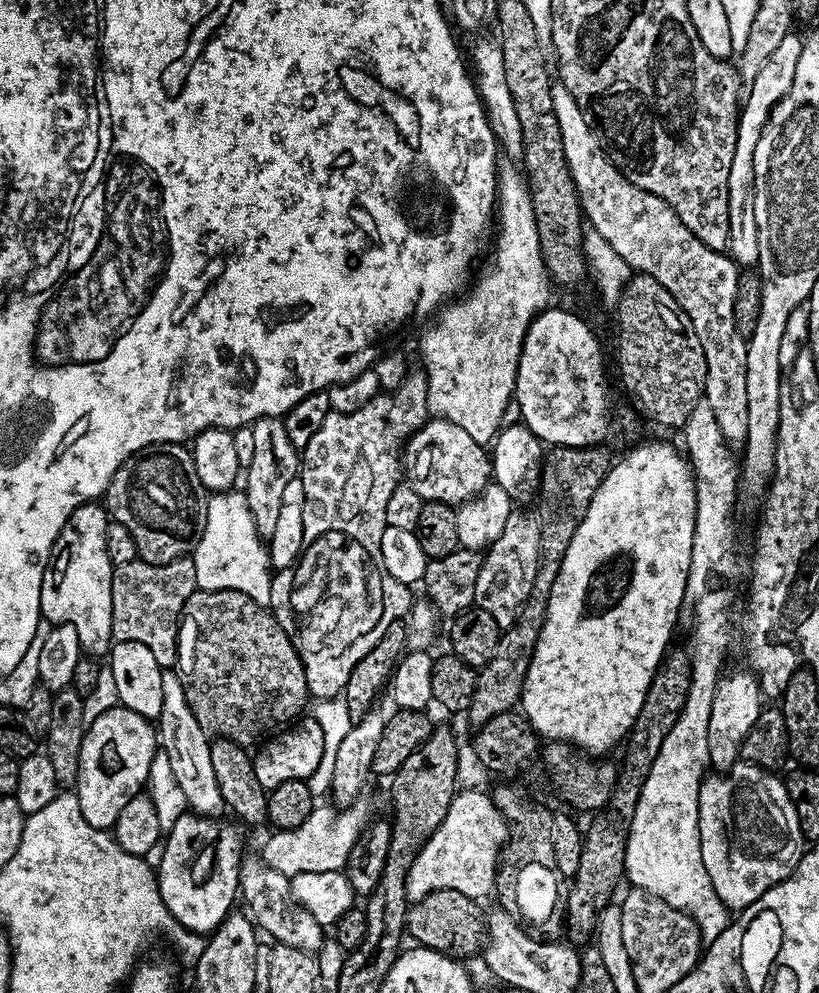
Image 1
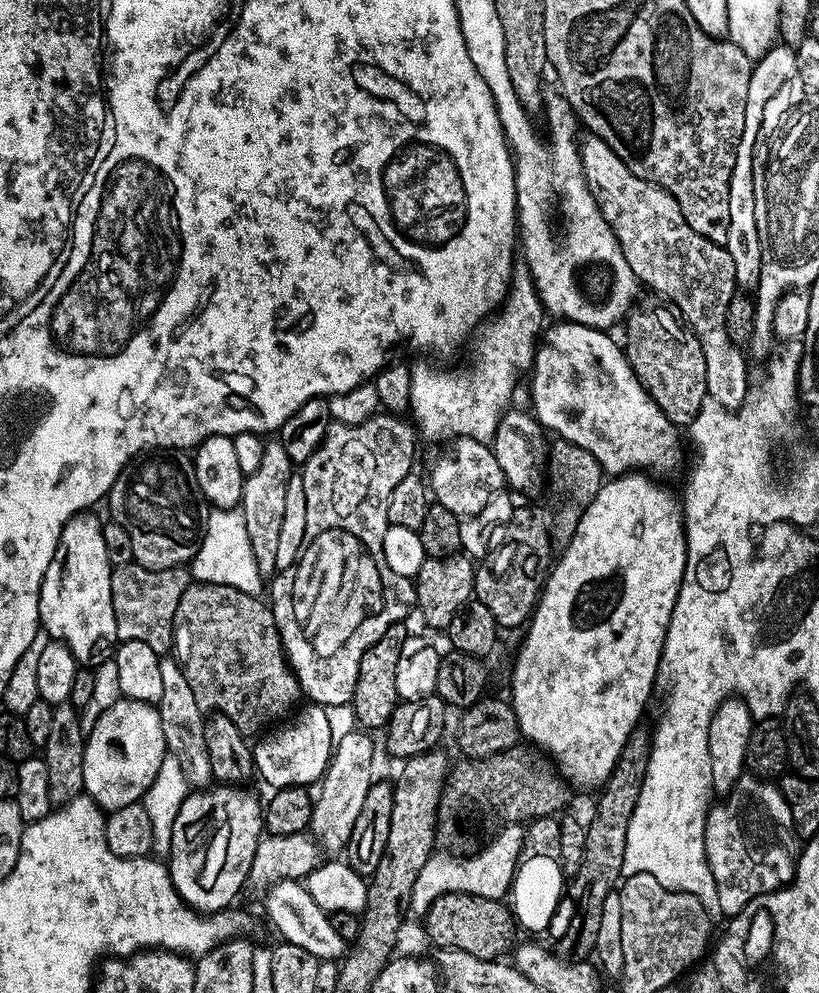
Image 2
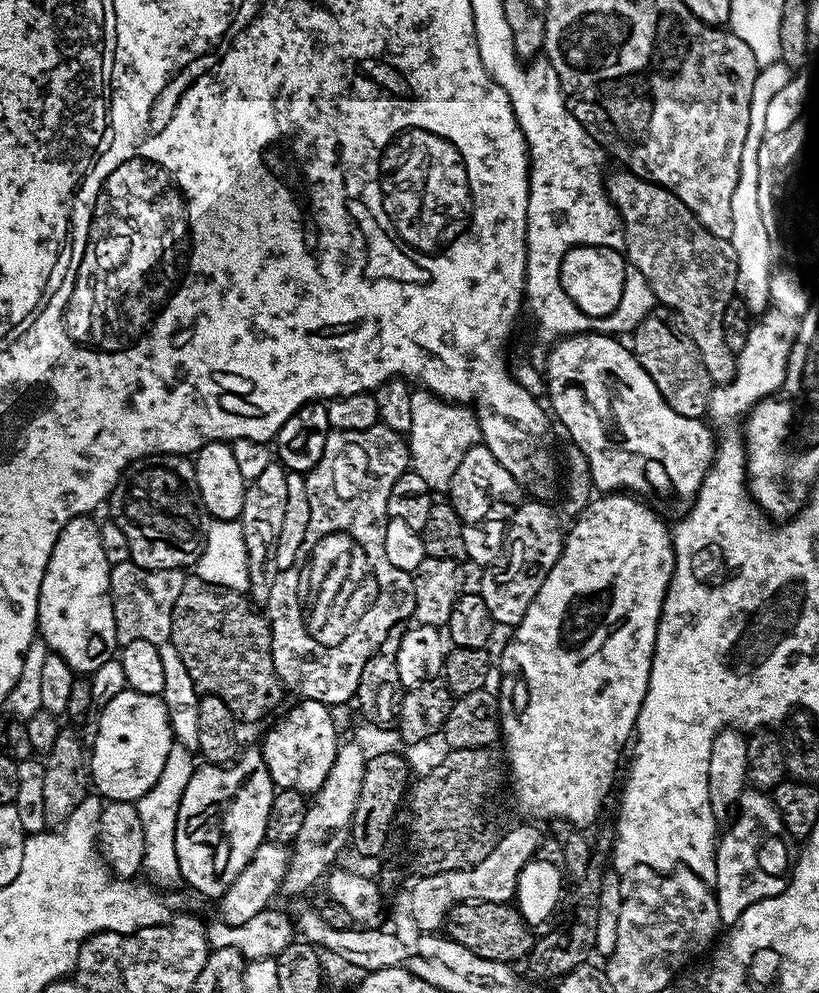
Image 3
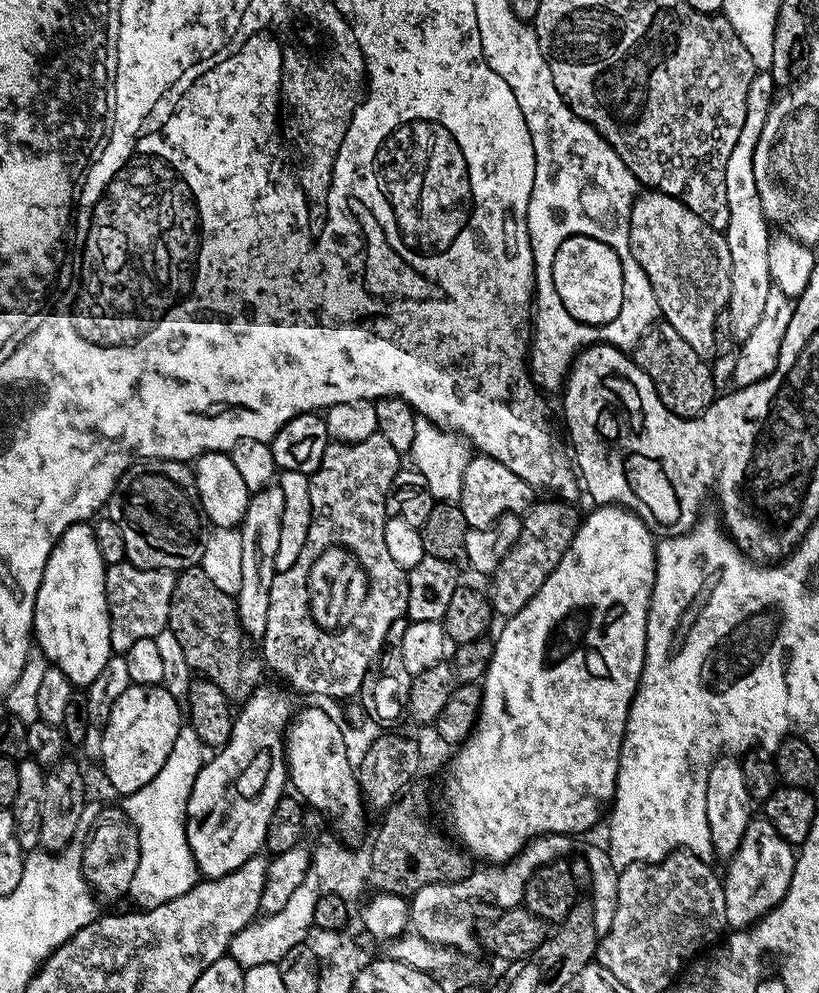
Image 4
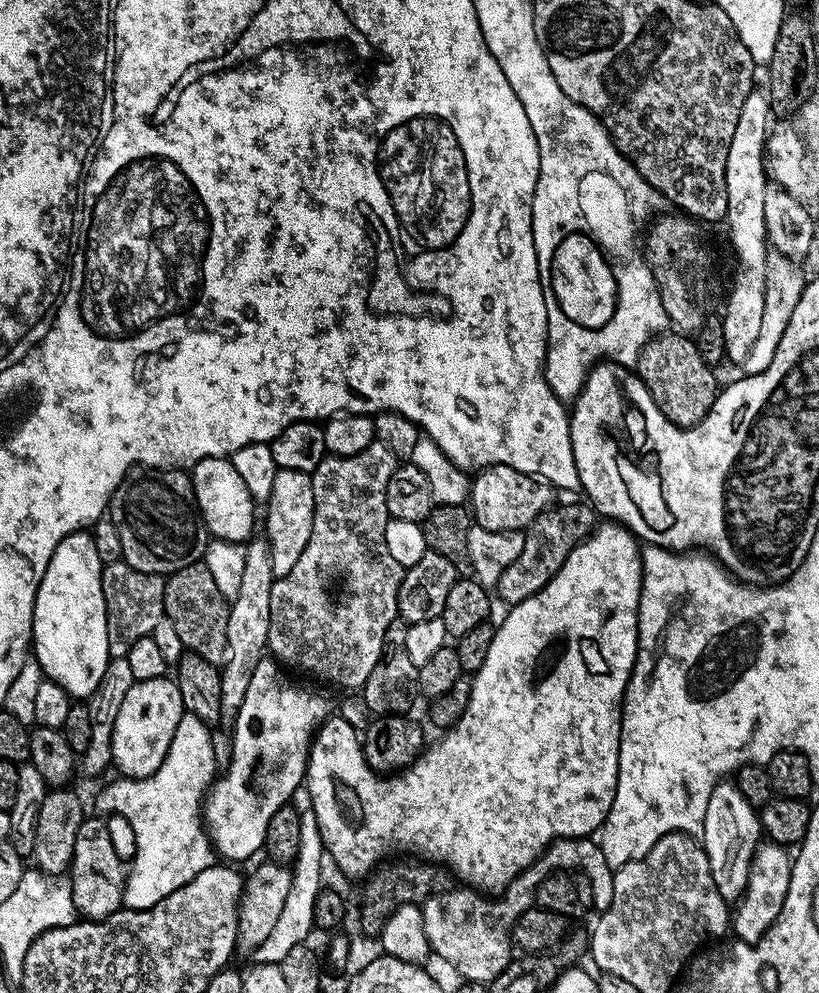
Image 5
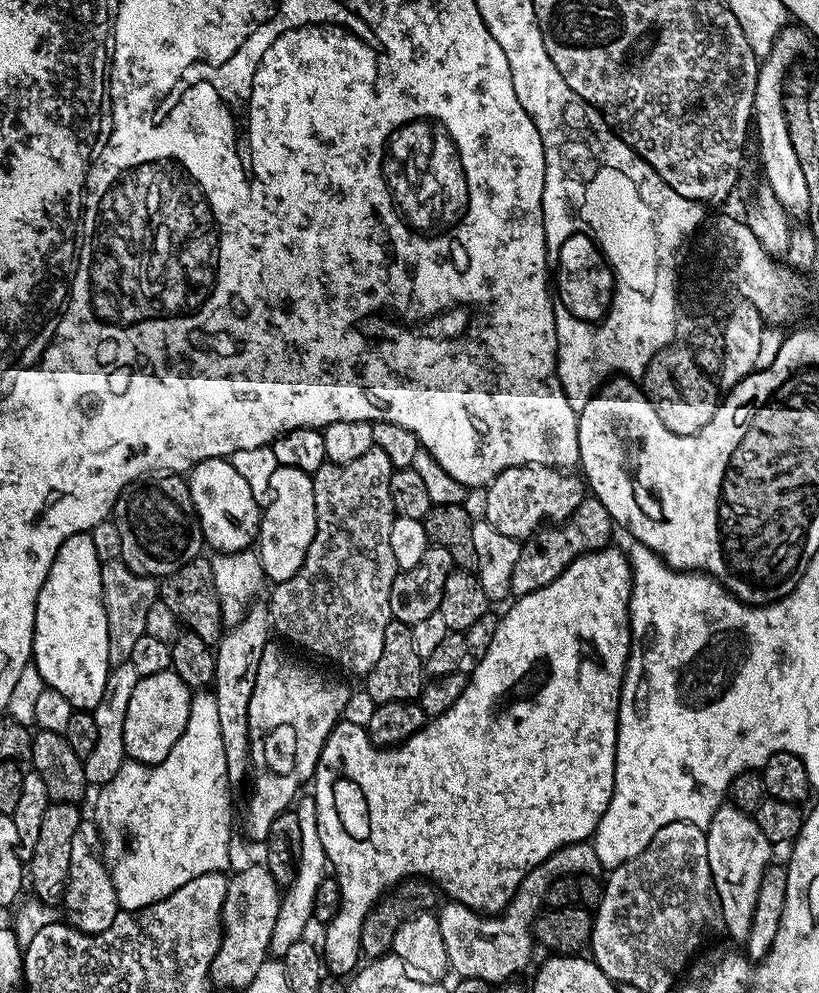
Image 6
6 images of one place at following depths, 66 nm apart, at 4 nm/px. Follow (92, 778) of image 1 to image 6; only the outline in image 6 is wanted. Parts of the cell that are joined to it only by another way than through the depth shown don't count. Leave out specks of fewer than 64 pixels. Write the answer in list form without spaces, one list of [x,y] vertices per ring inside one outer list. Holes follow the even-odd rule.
[[[173,670],[141,676],[138,686],[134,686],[134,694],[130,694],[130,706],[126,706],[124,751],[127,759],[150,765],[162,762],[174,742],[182,738],[182,730],[186,730],[193,695],[193,689]]]

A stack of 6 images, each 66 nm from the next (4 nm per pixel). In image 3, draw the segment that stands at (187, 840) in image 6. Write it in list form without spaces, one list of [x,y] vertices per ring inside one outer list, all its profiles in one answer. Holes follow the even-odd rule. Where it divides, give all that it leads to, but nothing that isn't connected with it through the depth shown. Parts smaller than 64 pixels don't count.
[[[173,743],[170,754],[166,758],[166,766],[162,766],[162,774],[158,782],[141,800],[135,801],[138,818],[142,818],[142,828],[146,834],[146,850],[144,851],[144,868],[160,884],[177,883],[180,880],[178,854],[174,846],[176,837],[176,819],[182,794],[186,790],[186,782],[190,782],[194,771],[193,753],[180,743]]]

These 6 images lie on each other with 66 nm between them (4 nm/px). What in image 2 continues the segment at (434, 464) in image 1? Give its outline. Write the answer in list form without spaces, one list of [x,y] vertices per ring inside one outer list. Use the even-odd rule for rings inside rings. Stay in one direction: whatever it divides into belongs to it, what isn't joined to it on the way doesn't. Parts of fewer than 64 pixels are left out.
[[[465,436],[451,441],[450,446],[445,448],[448,449],[437,458],[432,468],[430,492],[435,503],[446,506],[446,510],[461,518],[481,515],[487,509],[484,507],[491,502],[492,495],[506,488],[495,451],[488,444]]]

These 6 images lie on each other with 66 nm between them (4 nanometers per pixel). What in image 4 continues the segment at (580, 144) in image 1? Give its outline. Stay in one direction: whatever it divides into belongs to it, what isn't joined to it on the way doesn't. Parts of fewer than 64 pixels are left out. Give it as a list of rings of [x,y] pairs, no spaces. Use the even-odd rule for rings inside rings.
[[[644,190],[641,193],[637,200],[635,197],[631,201],[632,213],[628,215],[630,250],[650,282],[654,298],[658,298],[663,323],[674,326],[674,330],[678,330],[678,334],[682,334],[683,340],[692,347],[694,354],[711,361],[712,355],[717,355],[718,352],[714,338],[716,323],[727,309],[730,298],[732,263],[727,235],[721,229],[702,222],[702,218],[698,218],[694,210],[664,192]]]

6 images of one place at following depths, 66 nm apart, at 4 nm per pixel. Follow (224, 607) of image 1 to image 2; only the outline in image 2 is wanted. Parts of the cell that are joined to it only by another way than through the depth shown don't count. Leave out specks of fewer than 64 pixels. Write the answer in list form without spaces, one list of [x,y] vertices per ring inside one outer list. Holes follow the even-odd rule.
[[[192,582],[186,594],[182,594],[176,611],[174,656],[194,692],[195,701],[205,713],[220,713],[230,718],[243,734],[259,733],[283,721],[297,707],[296,699],[302,696],[300,684],[288,667],[272,609],[262,601],[260,596],[234,590],[234,586]]]

